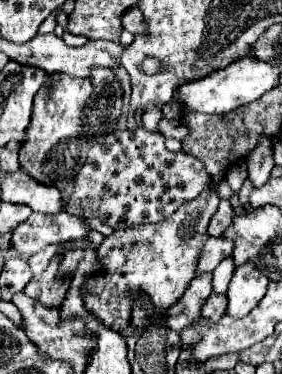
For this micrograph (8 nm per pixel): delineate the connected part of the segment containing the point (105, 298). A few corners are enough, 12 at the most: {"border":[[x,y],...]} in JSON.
{"border":[[214,188],[114,230],[86,306],[130,334],[130,294],[164,314],[196,276]]}

